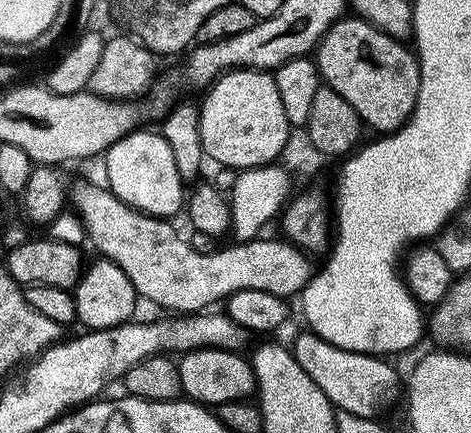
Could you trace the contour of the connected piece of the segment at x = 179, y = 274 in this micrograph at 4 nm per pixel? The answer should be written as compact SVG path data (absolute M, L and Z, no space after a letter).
M80 184L70 192L72 206L78 210L91 242L101 253L103 259L115 263L128 276L130 282L143 301L150 301L160 308L178 312L203 313L221 301L223 303L240 291L268 292L277 298L287 300L299 297L310 285L314 275L313 262L305 251L296 249L285 240L251 239L232 248L224 247L212 255L200 254L192 244L172 226L167 219L154 218L142 214L124 204L108 188L102 189L94 184Z

